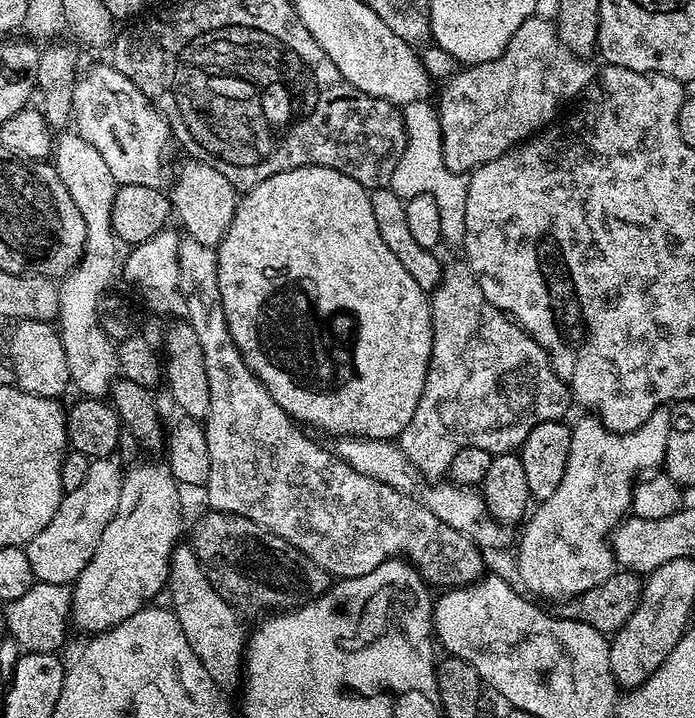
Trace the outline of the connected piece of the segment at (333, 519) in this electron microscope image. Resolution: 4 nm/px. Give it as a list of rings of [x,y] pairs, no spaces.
[[[189,238],[181,239],[180,249],[178,250],[178,266],[180,267],[178,292],[182,297],[182,304],[184,300],[185,306],[188,307],[188,313],[186,313],[188,324],[194,326],[194,334],[198,338],[198,343],[202,346],[202,359],[206,362],[206,379],[208,385],[210,385],[210,408],[207,416],[202,421],[204,433],[206,434],[206,446],[210,446],[210,474],[208,475],[208,483],[206,485],[206,491],[208,491],[207,507],[213,512],[233,512],[242,518],[250,518],[250,522],[258,522],[258,526],[278,534],[278,538],[286,538],[295,548],[306,553],[323,572],[327,572],[329,577],[332,578],[349,580],[355,576],[370,574],[370,570],[382,566],[382,562],[403,557],[405,554],[407,559],[418,569],[420,577],[429,585],[435,586],[437,584],[437,589],[440,590],[460,588],[463,584],[472,584],[475,580],[485,575],[485,553],[474,542],[470,542],[470,538],[458,534],[458,530],[454,530],[454,526],[446,526],[446,522],[434,518],[434,514],[430,514],[430,510],[426,510],[419,499],[413,498],[409,493],[399,492],[396,488],[386,486],[366,474],[360,474],[358,470],[351,468],[342,457],[337,456],[335,451],[328,449],[327,452],[322,445],[315,444],[304,433],[307,431],[303,427],[297,426],[292,417],[287,416],[282,410],[282,406],[278,406],[278,402],[274,402],[274,398],[270,398],[264,383],[258,380],[256,375],[249,370],[247,362],[242,358],[242,354],[238,350],[238,346],[228,329],[226,314],[222,310],[222,294],[218,290],[218,258],[216,257],[216,248],[202,246],[202,242],[196,242]]]

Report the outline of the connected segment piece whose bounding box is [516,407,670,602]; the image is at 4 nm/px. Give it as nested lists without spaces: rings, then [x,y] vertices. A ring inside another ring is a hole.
[[[667,407],[659,408],[633,432],[612,432],[592,414],[584,414],[577,424],[571,425],[571,429],[570,458],[566,458],[566,474],[562,474],[558,490],[554,490],[550,498],[535,505],[534,511],[523,525],[524,533],[521,536],[519,533],[518,536],[520,549],[516,552],[516,572],[525,584],[523,587],[533,597],[541,596],[536,597],[541,601],[563,602],[586,590],[594,590],[616,573],[618,565],[616,555],[612,552],[610,537],[629,515],[632,490],[638,477],[659,469],[664,463],[666,440],[670,438],[670,411]]]

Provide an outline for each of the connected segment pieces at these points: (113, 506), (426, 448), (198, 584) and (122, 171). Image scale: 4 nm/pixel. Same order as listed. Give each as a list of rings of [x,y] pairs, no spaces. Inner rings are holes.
[[[112,458],[93,459],[82,486],[64,493],[64,499],[50,518],[46,530],[42,530],[42,534],[34,534],[27,544],[32,575],[39,583],[71,585],[80,577],[82,570],[86,570],[90,558],[94,558],[102,530],[110,526],[110,518],[114,518],[118,510],[118,494],[122,494],[122,468],[114,461]]]
[[[459,263],[449,268],[447,265],[441,271],[440,284],[431,293],[432,353],[426,382],[414,418],[410,418],[406,430],[402,430],[398,437],[406,458],[410,458],[412,465],[428,482],[448,476],[448,467],[450,462],[454,462],[458,450],[477,448],[499,454],[519,449],[536,424],[563,421],[570,405],[568,388],[553,370],[544,347],[512,317],[495,308],[486,294],[482,294],[476,275],[469,270],[467,263]]]
[[[177,543],[172,552],[166,596],[173,600],[171,603],[182,626],[182,634],[186,634],[186,642],[190,650],[194,650],[198,662],[206,666],[206,674],[210,674],[210,678],[221,690],[229,690],[235,684],[237,687],[242,680],[242,665],[246,655],[246,628],[244,632],[236,617],[239,616],[237,609],[226,603],[222,594],[218,594],[218,590],[210,582],[191,543]]]
[[[111,63],[92,64],[75,78],[72,100],[74,131],[102,154],[117,185],[150,186],[163,189],[169,183],[168,147],[174,137],[168,120]]]

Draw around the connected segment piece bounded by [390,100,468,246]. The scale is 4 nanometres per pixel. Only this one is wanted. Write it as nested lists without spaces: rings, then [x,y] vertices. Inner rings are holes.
[[[425,101],[403,105],[404,125],[406,126],[406,146],[402,150],[402,158],[398,158],[398,166],[390,169],[390,187],[394,194],[407,202],[418,194],[430,194],[434,202],[438,202],[438,214],[442,214],[442,237],[456,246],[463,245],[466,234],[466,190],[468,176],[451,172],[442,158],[442,138],[440,137],[440,121],[428,120],[428,107]]]

